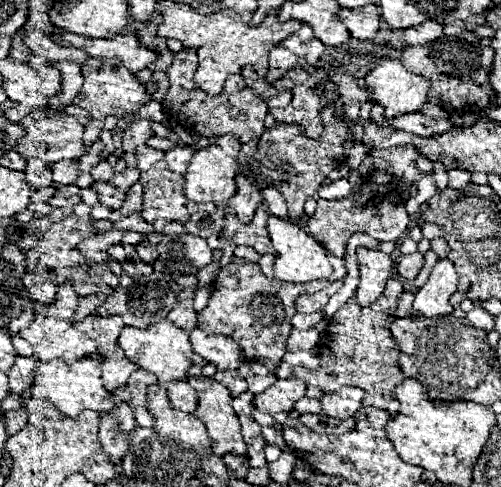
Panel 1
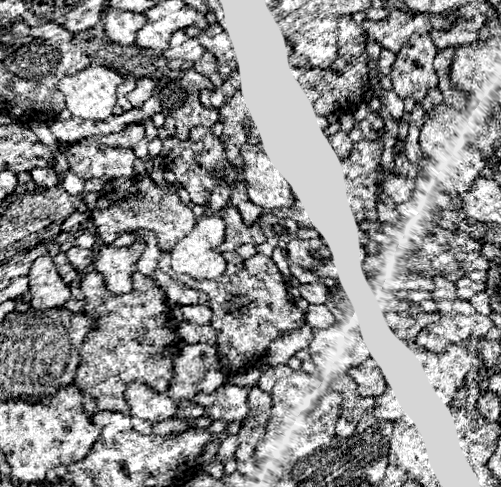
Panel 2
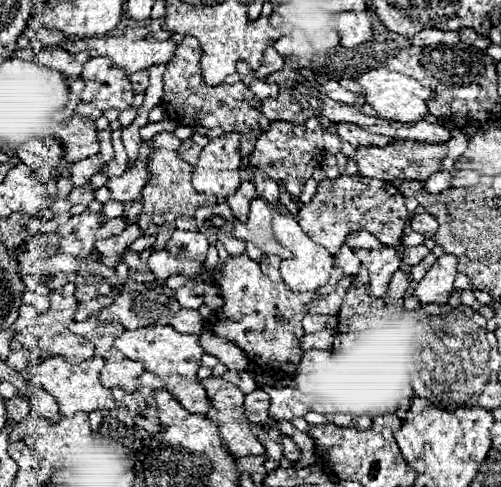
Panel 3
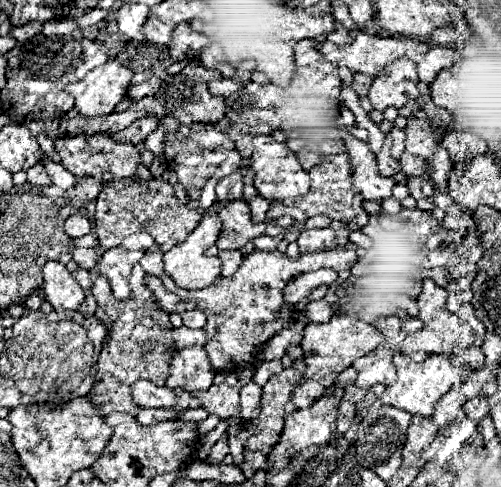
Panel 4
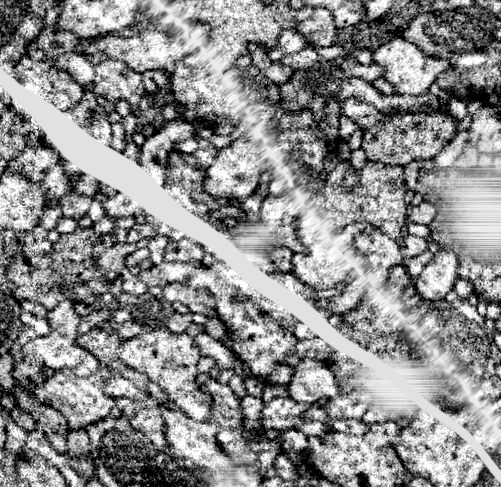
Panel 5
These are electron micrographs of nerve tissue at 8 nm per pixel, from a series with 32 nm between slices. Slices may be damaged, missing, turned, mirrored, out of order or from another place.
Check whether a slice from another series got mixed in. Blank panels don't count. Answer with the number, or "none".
none

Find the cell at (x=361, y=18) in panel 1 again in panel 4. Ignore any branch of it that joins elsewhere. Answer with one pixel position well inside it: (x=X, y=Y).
(x=130, y=17)

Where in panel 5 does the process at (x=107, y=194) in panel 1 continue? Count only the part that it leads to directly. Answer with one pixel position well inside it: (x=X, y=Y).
(x=152, y=168)

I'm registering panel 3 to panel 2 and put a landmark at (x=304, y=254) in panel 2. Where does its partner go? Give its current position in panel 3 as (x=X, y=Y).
(x=193, y=250)

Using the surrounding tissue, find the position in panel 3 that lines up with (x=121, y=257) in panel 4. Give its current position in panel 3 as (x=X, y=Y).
(x=378, y=254)

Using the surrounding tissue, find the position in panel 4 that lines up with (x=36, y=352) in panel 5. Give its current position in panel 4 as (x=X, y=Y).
(x=459, y=333)

